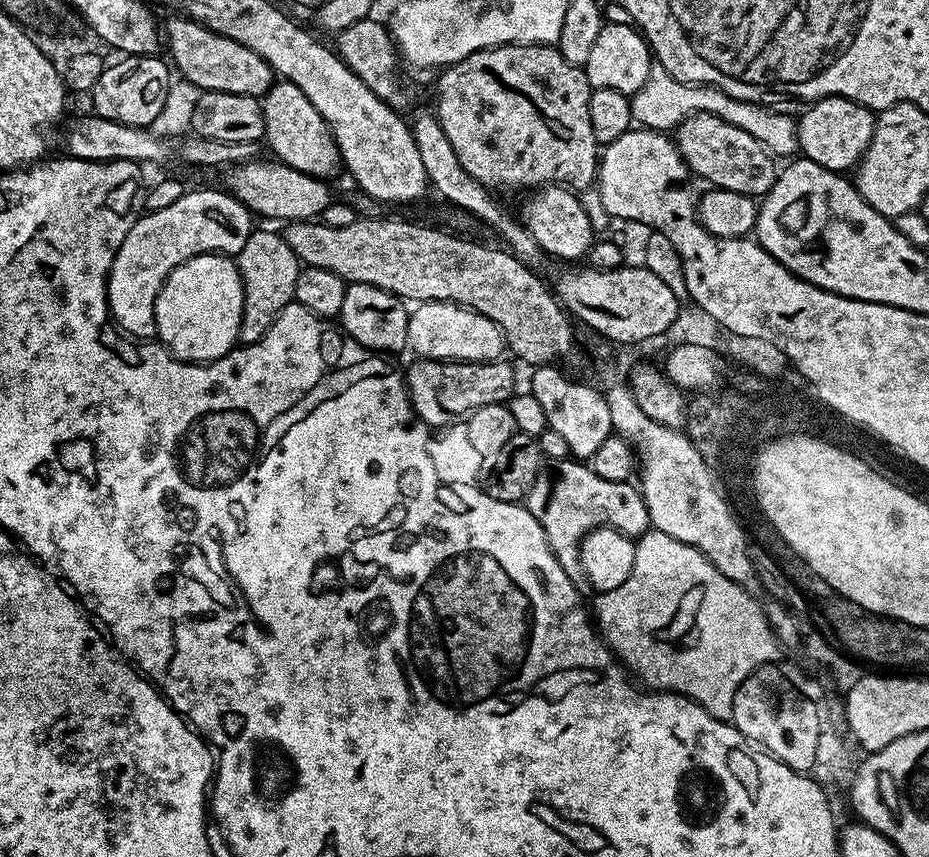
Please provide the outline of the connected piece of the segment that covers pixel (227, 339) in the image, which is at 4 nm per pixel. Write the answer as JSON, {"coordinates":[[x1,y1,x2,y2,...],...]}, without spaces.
{"coordinates":[[208,253,184,260,167,276,155,300,157,337,180,360,212,363,237,345,243,305,244,287,231,257]]}

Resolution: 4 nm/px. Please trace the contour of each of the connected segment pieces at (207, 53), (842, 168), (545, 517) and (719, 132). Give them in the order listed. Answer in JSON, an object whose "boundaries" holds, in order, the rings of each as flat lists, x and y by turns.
{"boundaries":[[[185,19,184,23,184,76,200,92,225,92,263,98,274,83,274,70,254,50,222,38,206,26]],[[826,96,823,100,809,103,808,108,798,116,796,134,799,140,799,151,818,166,831,172,841,174,855,169,860,162,860,157,870,146,876,116,871,108,864,108,845,96]],[[575,458,549,459,541,467,534,486,530,486,526,497,526,507,528,512,534,514,534,518,544,527,550,550,554,554,554,558,558,558,558,566,562,566,562,570,566,572,566,578,570,578,573,589,581,594,593,591,593,586,588,580,586,570,583,569,580,557,580,544,589,532,598,528,610,527,622,535,639,538,645,535,650,528,646,502,635,483,628,480,607,481,606,478,600,478,587,463]],[[696,112,685,117,674,129,676,148,693,177,701,176,713,188,734,190,753,198,762,198,774,186,778,164,772,153,758,138,752,137,737,125,715,116,714,113]]]}

